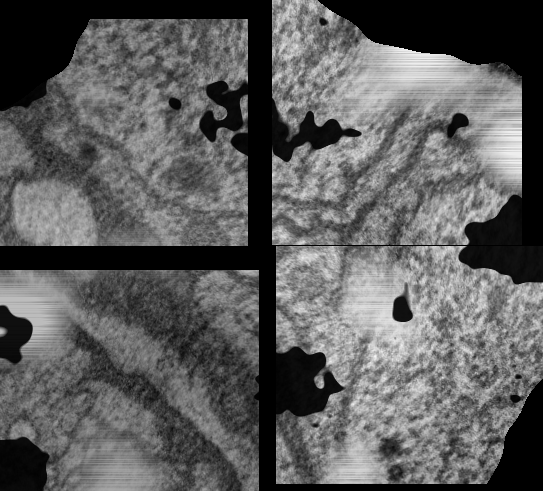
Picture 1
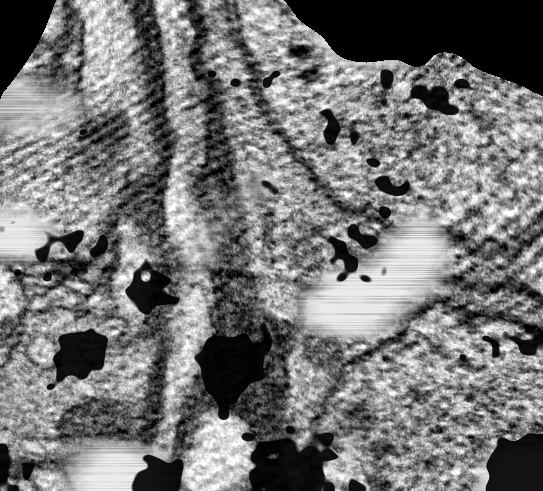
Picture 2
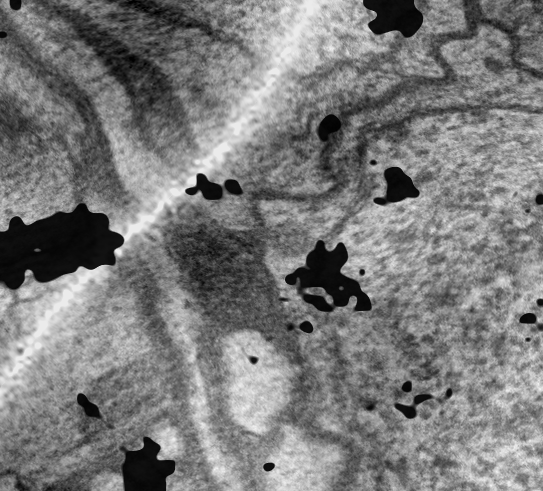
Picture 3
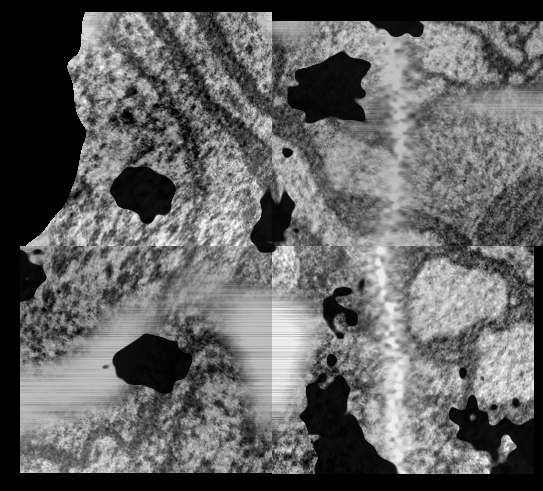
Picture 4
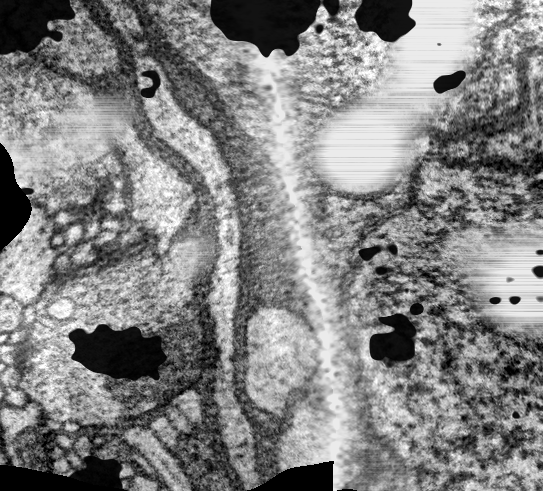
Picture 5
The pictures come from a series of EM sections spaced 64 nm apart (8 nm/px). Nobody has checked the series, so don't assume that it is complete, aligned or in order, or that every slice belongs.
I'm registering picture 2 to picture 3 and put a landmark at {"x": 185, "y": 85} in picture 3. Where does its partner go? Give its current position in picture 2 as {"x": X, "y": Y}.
{"x": 248, "y": 174}

